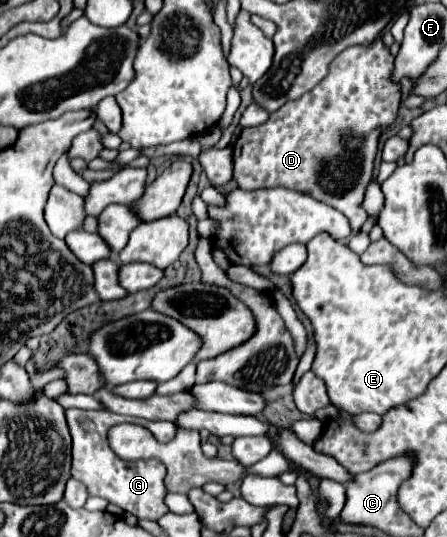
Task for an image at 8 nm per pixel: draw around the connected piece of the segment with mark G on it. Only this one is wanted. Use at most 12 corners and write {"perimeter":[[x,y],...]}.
{"perimeter":[[66,410],[72,476],[136,518],[168,512],[164,464],[118,458],[108,430],[130,422],[158,442],[174,422]]}

